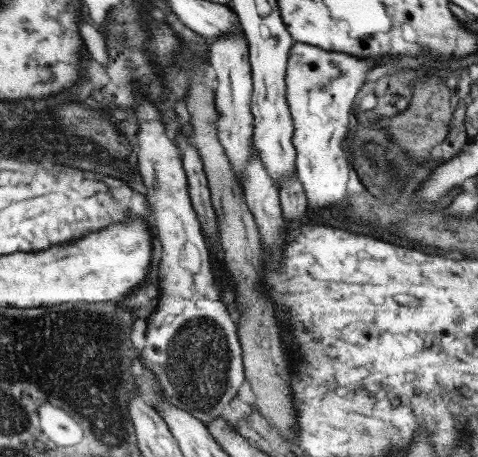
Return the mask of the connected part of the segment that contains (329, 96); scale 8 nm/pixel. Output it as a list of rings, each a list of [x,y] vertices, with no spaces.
[[[295,42],[290,49],[285,84],[286,98],[294,122],[292,142],[297,154],[296,173],[304,185],[307,207],[314,212],[336,205],[341,208],[348,198],[346,184],[348,184],[350,166],[348,166],[348,158],[342,143],[346,139],[348,130],[356,124],[354,109],[352,109],[354,98],[366,82],[368,72],[372,72],[381,64],[384,64],[382,57],[360,58],[346,53],[322,50],[303,42]]]

